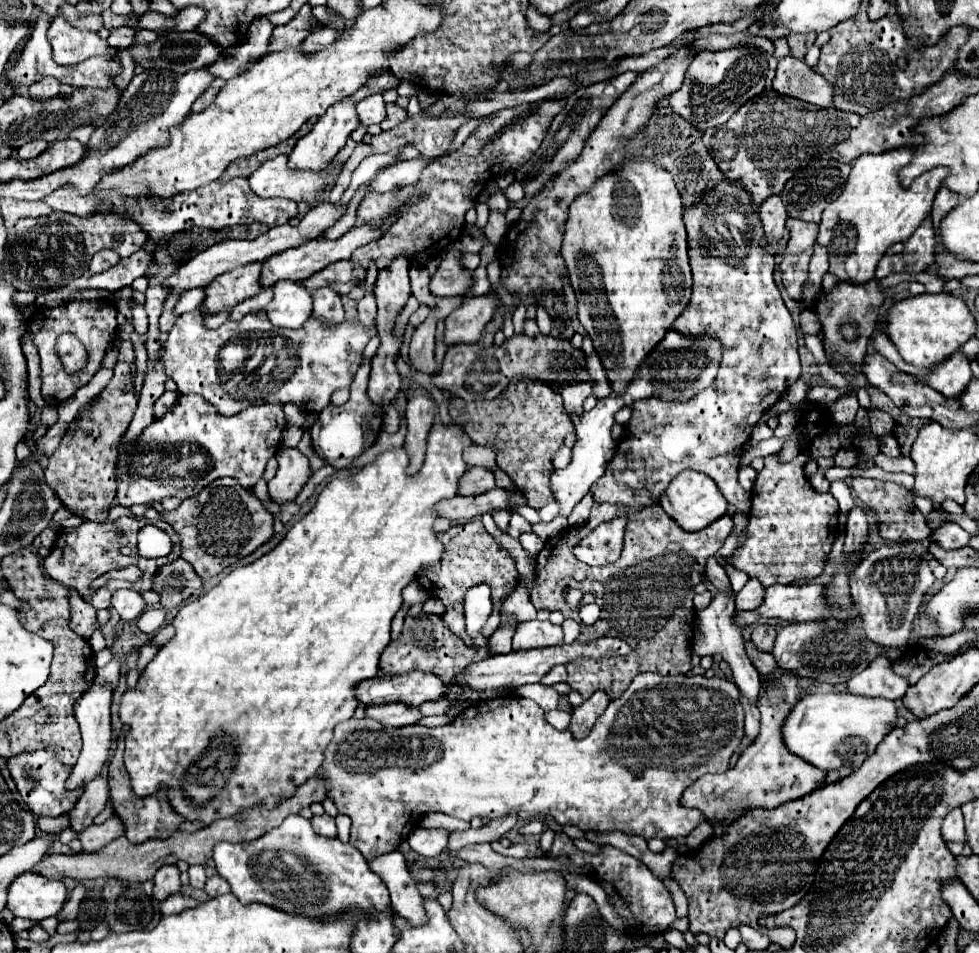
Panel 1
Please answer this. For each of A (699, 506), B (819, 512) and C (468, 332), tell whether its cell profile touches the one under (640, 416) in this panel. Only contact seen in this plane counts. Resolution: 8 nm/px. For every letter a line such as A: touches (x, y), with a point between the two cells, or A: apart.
A: touches (701, 473)
B: touches (751, 500)
C: apart

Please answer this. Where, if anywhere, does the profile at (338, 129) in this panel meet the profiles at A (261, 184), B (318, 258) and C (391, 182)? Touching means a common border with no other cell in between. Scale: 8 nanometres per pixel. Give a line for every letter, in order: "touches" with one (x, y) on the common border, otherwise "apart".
A: touches (305, 170)
B: apart
C: apart

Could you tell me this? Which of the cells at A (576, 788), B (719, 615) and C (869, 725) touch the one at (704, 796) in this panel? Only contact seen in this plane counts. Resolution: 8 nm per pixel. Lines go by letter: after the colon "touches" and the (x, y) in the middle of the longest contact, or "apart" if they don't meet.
A: touches (693, 782)
B: touches (759, 692)
C: touches (789, 750)

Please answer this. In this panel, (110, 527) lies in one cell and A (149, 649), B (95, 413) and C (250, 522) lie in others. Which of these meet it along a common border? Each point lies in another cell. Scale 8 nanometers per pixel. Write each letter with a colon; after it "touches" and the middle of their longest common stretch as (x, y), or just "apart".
A: apart
B: touches (95, 520)
C: touches (180, 548)

